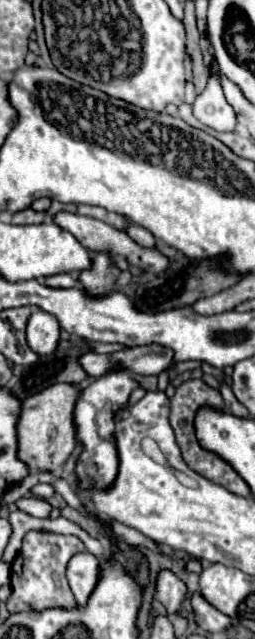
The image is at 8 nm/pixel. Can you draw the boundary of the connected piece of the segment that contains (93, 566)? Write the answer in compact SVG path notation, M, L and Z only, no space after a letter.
M91 553L75 555L67 567L67 579L79 607L83 609L83 605L87 605L87 597L91 597L99 583L99 561Z

